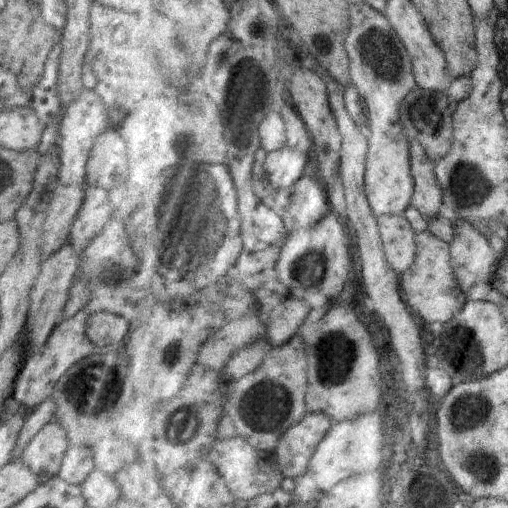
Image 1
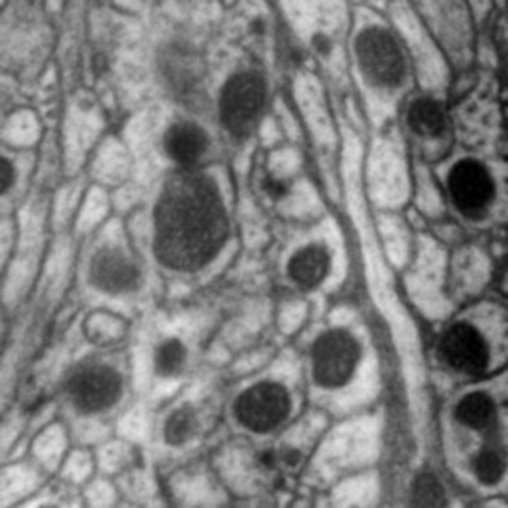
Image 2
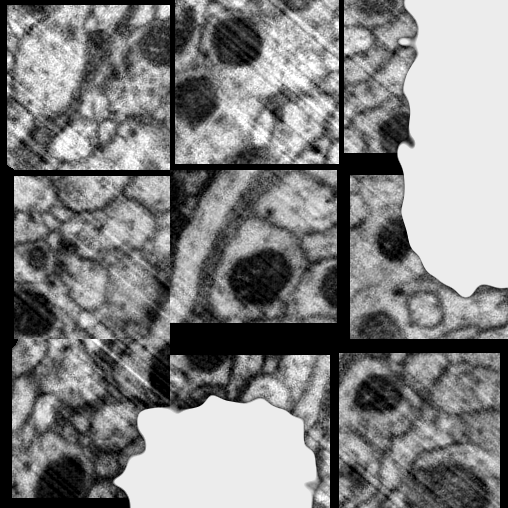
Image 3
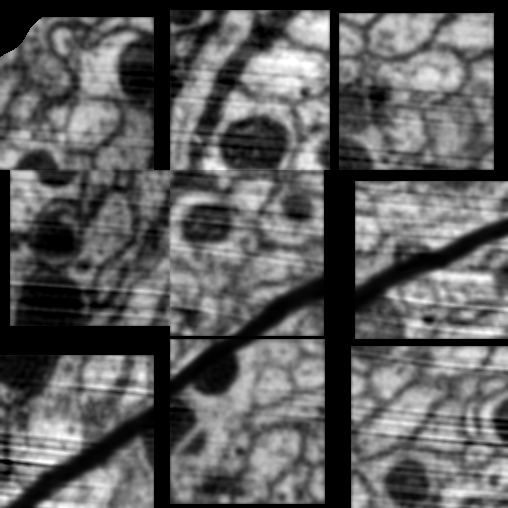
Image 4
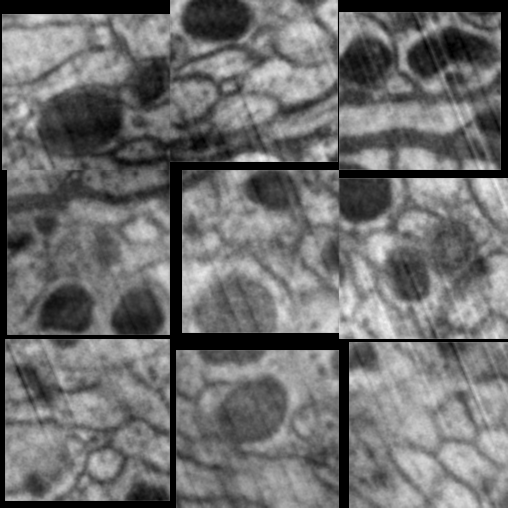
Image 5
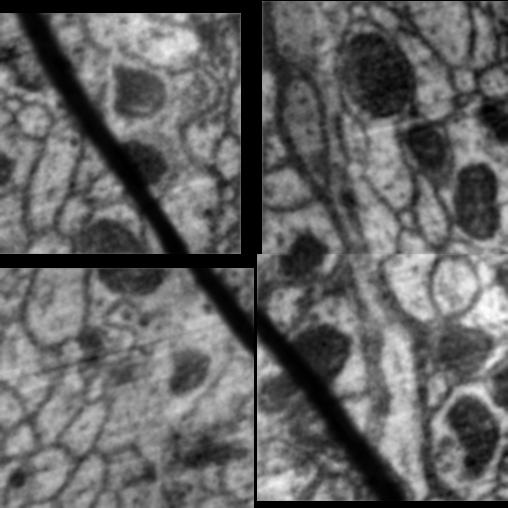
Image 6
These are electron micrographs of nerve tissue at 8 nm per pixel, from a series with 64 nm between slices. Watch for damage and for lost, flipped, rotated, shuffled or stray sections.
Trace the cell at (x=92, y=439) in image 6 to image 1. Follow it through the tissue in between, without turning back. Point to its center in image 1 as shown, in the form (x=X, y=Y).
(x=46, y=452)

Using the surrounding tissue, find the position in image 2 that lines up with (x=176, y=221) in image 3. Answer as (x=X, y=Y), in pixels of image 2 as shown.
(x=435, y=341)

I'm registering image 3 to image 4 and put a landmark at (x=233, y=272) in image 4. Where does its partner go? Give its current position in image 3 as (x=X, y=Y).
(x=399, y=442)

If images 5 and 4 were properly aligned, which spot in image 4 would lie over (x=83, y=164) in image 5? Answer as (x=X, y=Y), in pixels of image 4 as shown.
(x=65, y=368)

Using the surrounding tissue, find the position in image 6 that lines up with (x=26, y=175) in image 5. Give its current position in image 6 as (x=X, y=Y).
(x=292, y=24)

